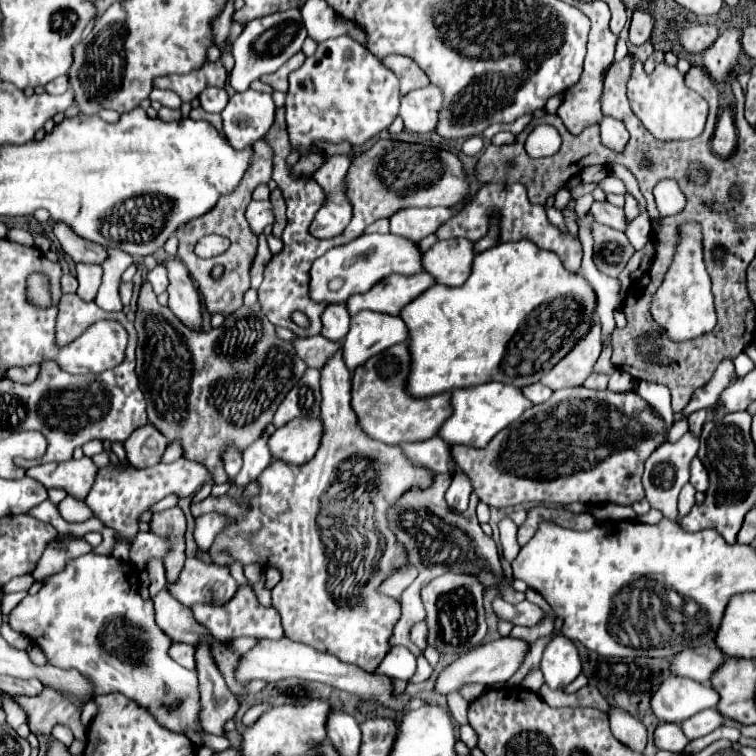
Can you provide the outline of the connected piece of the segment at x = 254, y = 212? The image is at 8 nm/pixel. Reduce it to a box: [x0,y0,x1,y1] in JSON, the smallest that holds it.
[245,200,275,235]

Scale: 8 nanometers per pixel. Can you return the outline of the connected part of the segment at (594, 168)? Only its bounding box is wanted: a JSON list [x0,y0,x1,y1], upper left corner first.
[580,165,607,184]

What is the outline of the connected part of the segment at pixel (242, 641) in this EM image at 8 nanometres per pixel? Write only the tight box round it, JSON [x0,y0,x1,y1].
[233,637,259,655]

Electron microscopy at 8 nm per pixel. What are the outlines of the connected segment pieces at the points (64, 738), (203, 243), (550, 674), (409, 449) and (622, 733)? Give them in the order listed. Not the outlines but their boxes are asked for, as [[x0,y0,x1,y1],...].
[[53,725,75,745],[195,235,229,257],[541,635,583,689],[399,437,447,473],[609,707,647,751]]

